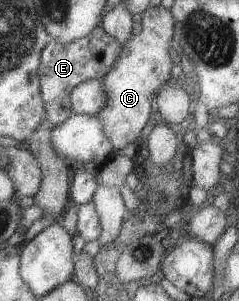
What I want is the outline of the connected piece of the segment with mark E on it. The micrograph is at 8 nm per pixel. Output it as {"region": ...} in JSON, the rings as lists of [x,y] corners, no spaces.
{"region":[[[100,26],[91,29],[85,37],[73,43],[51,41],[40,52],[38,68],[39,95],[44,107],[44,119],[50,126],[61,125],[71,115],[69,107],[70,92],[83,81],[102,79],[119,58],[120,44],[107,35]]]}

